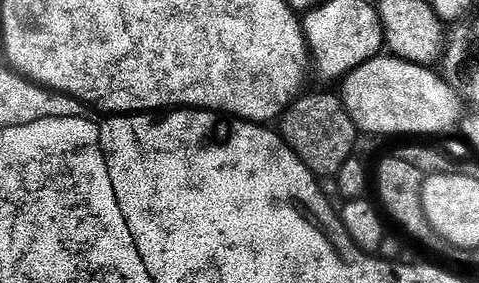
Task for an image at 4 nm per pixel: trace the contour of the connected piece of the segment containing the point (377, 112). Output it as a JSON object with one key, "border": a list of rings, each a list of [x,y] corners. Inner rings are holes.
{"border":[[[380,53],[375,58],[357,65],[341,80],[341,98],[345,109],[351,114],[351,120],[355,122],[360,132],[368,131],[371,135],[411,135],[407,137],[423,137],[435,127],[435,110],[443,99],[445,83],[436,72],[422,67],[421,62],[410,59],[396,58],[390,53]]]}

